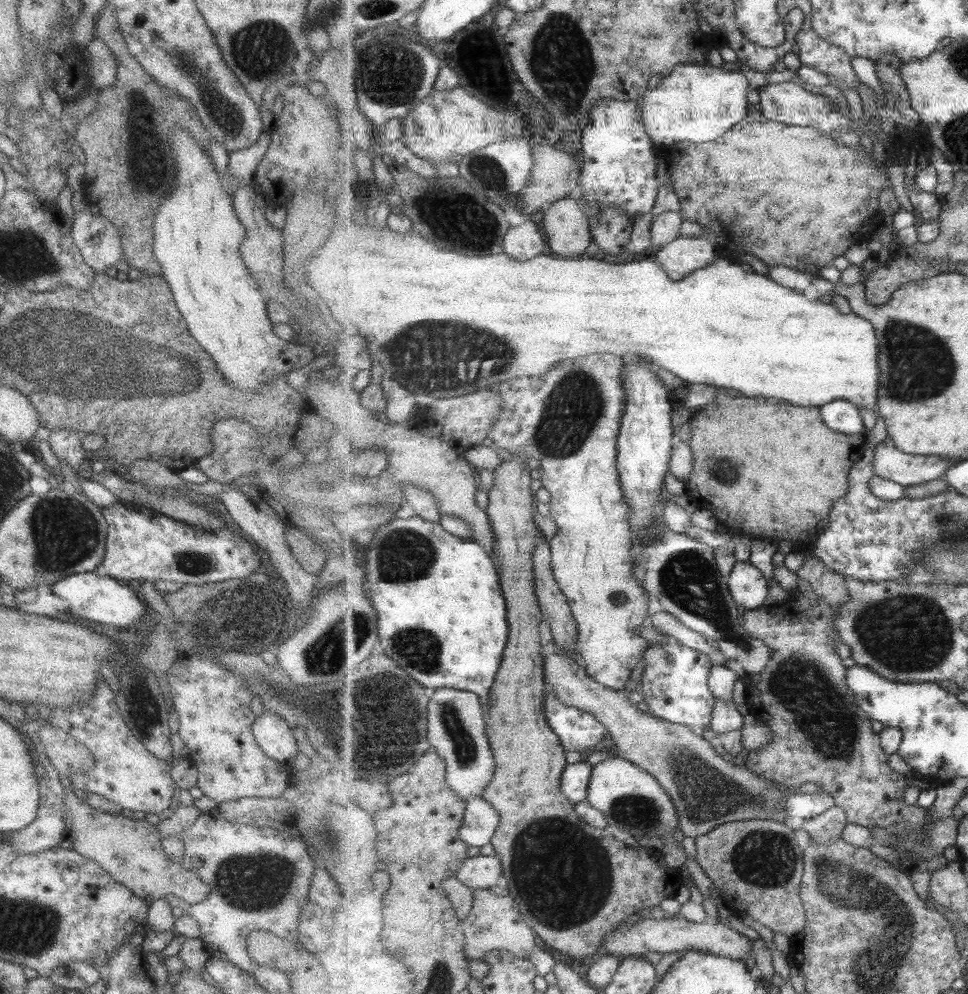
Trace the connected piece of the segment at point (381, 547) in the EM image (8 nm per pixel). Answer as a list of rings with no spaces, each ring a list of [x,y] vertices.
[[[413,516],[409,518],[393,518],[387,525],[378,528],[364,538],[367,544],[367,561],[365,564],[365,584],[363,589],[369,595],[369,599],[373,601],[375,609],[377,609],[377,621],[379,621],[380,643],[389,657],[399,662],[399,666],[403,666],[403,670],[407,670],[411,677],[419,681],[423,686],[438,688],[457,688],[457,690],[468,690],[475,692],[481,698],[481,706],[483,713],[487,714],[490,710],[489,698],[490,690],[494,685],[501,662],[503,662],[503,650],[507,646],[509,640],[509,619],[507,619],[507,601],[503,595],[501,580],[499,580],[499,572],[493,556],[485,552],[483,546],[479,546],[473,540],[461,538],[451,534],[443,528],[441,522],[431,522],[421,516]]]

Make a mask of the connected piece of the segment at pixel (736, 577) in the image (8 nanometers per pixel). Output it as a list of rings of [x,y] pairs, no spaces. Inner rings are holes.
[[[750,560],[736,561],[728,580],[731,599],[735,599],[744,610],[763,606],[769,596],[765,574]]]

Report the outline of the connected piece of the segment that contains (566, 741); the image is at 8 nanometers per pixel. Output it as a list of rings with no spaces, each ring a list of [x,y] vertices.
[[[547,685],[545,692],[545,715],[553,731],[561,738],[566,751],[587,752],[603,744],[607,727],[595,715],[585,710],[567,706],[555,696],[553,686]]]

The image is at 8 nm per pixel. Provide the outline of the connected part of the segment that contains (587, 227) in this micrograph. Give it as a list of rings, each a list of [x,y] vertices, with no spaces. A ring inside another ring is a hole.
[[[569,197],[555,202],[545,210],[543,228],[554,256],[583,258],[589,255],[593,238],[590,213],[583,212]]]

